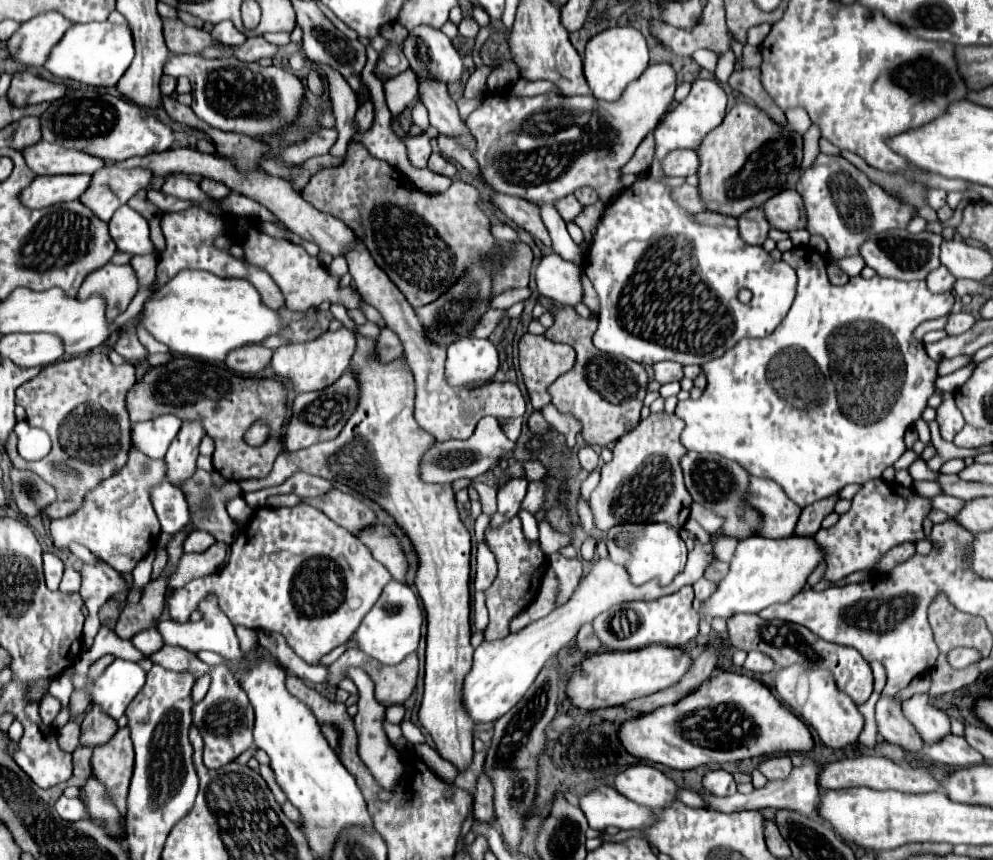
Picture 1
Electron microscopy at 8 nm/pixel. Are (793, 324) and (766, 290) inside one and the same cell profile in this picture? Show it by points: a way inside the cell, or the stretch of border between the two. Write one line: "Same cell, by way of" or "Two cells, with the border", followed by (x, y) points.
Two cells, with the border (718, 358), (742, 339), (767, 337), (789, 313), (790, 307), (794, 302), (798, 280), (793, 268), (782, 259)

